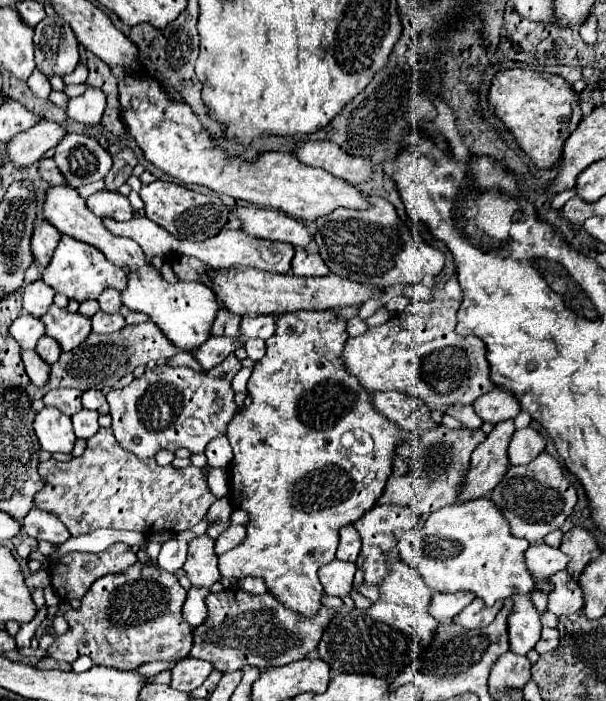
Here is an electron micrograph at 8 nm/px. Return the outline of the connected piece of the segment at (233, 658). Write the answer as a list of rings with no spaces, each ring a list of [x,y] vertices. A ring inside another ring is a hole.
[[[239,588],[209,594],[205,602],[209,614],[205,622],[193,630],[191,656],[209,660],[213,668],[223,674],[235,672],[247,664],[273,668],[303,660],[307,652],[315,650],[323,626],[327,626],[333,616],[333,610],[323,606],[315,618],[303,618],[279,604],[269,592],[265,592],[263,596],[253,596]]]

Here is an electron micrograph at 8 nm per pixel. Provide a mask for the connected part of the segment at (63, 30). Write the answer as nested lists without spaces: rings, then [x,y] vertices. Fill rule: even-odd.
[[[47,16],[35,26],[35,62],[45,76],[65,76],[79,64],[77,38],[67,22],[59,16]]]

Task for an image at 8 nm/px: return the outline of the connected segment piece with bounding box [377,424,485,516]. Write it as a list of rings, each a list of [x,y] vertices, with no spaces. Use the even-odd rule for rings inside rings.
[[[437,424],[431,430],[421,434],[421,440],[405,440],[395,448],[393,472],[387,480],[387,486],[377,500],[377,506],[397,504],[413,508],[419,516],[427,516],[433,510],[439,510],[447,504],[457,502],[457,486],[461,486],[461,478],[465,478],[465,470],[469,470],[473,450],[485,440],[483,430],[467,430],[457,428],[451,430],[445,424]]]

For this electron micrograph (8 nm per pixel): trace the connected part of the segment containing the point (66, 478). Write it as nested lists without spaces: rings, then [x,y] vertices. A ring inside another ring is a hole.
[[[99,428],[99,432],[87,440],[87,448],[79,458],[69,462],[47,460],[39,464],[39,476],[43,478],[45,486],[35,496],[35,506],[55,514],[71,532],[71,536],[83,536],[97,528],[113,528],[113,530],[135,530],[143,534],[155,534],[145,530],[161,530],[161,532],[183,532],[199,524],[209,510],[209,506],[217,500],[217,496],[209,490],[205,476],[199,468],[173,468],[173,466],[159,466],[155,458],[141,460],[129,450],[121,448],[121,444],[113,438],[111,428]]]

